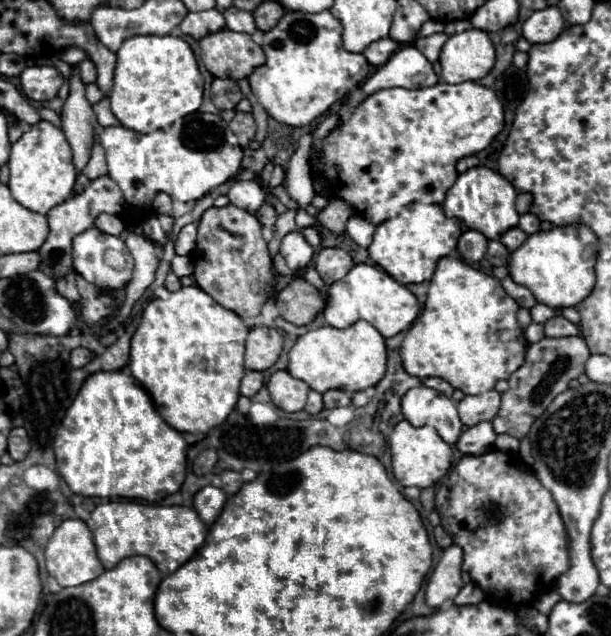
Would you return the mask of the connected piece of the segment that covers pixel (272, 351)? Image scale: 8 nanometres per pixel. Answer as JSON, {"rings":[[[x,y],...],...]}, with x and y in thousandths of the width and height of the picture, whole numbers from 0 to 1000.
{"rings":[[[414,514],[401,539],[401,580],[434,583],[450,574],[460,558],[463,527],[453,517]]]}

